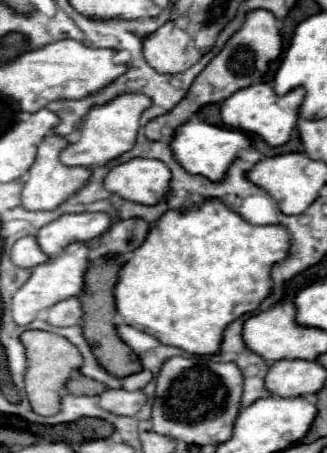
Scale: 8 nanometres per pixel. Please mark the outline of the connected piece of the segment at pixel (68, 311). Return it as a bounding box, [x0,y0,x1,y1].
[47,297,83,327]

